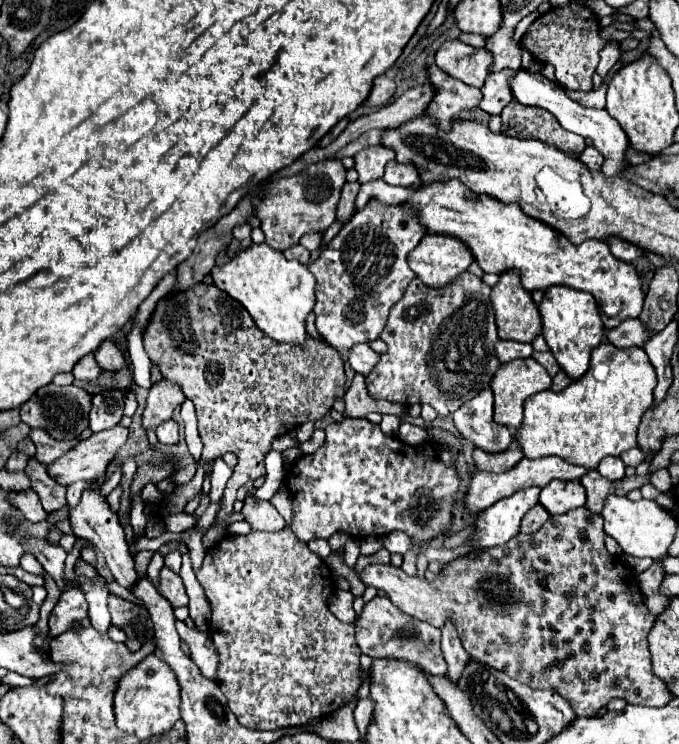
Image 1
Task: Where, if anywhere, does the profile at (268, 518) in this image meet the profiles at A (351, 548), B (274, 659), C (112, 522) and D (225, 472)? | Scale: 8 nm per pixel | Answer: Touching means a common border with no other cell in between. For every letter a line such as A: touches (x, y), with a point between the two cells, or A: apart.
A: apart
B: touches (269, 531)
C: apart
D: apart

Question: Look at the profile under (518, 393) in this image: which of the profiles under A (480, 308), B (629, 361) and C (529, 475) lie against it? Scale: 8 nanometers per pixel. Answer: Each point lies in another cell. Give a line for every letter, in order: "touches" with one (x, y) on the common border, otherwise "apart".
A: touches (495, 374)
B: touches (524, 405)
C: apart

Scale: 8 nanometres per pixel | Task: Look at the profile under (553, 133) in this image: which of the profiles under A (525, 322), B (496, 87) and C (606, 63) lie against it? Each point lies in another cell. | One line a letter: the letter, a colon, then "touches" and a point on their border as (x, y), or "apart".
A: apart
B: touches (506, 105)
C: apart

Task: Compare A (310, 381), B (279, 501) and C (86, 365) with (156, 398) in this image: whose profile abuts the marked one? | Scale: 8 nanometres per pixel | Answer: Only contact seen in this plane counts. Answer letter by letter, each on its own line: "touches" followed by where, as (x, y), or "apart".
A: touches (177, 385)
B: apart
C: apart

